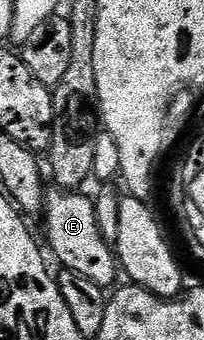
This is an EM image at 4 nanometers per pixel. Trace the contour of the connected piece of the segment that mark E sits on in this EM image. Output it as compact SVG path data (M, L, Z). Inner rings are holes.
M51 189L45 195L45 216L47 215L47 243L53 254L59 258L59 267L81 273L89 277L93 285L104 289L116 286L115 278L120 278L121 268L112 244L105 241L97 221L95 199L92 196L79 195L78 190L64 191ZM115 283L115 284L114 284ZM112 286L112 287L111 287Z

